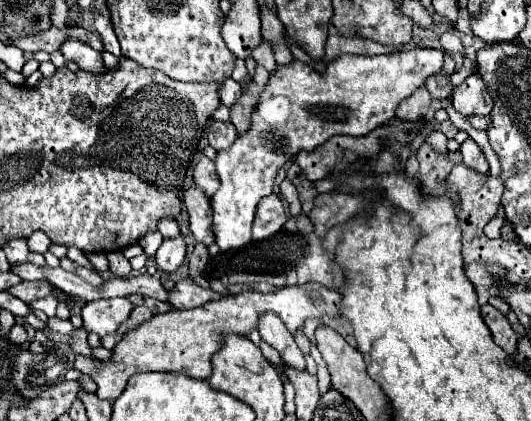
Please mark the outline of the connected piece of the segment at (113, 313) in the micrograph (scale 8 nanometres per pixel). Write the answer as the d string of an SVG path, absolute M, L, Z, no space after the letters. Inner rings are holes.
M124 297L90 301L82 309L84 329L86 329L86 333L96 333L102 339L106 335L116 333L120 323L124 323L124 319L128 319L130 311L132 311L132 303Z

